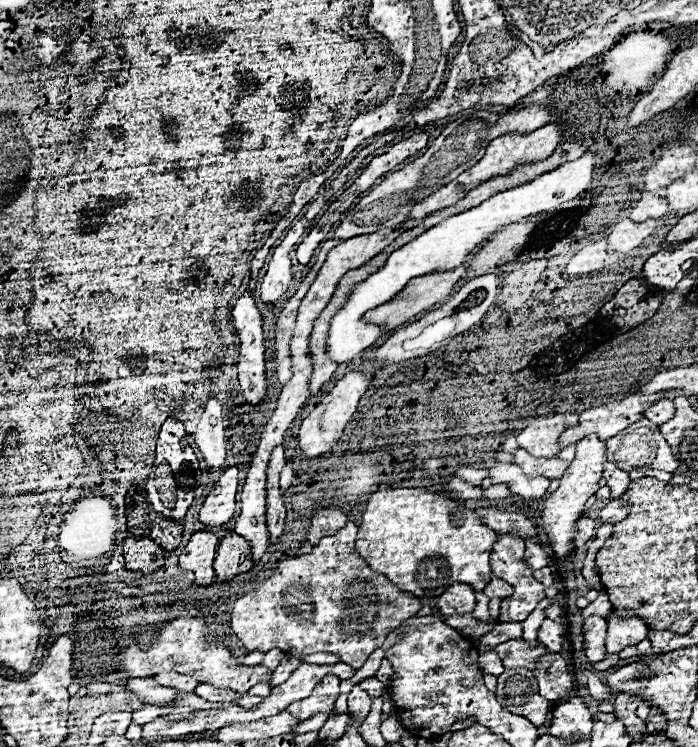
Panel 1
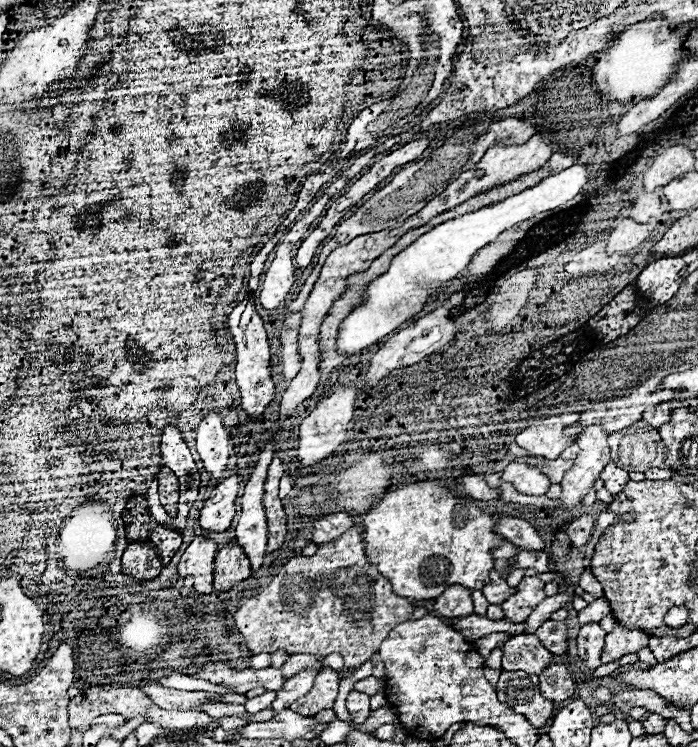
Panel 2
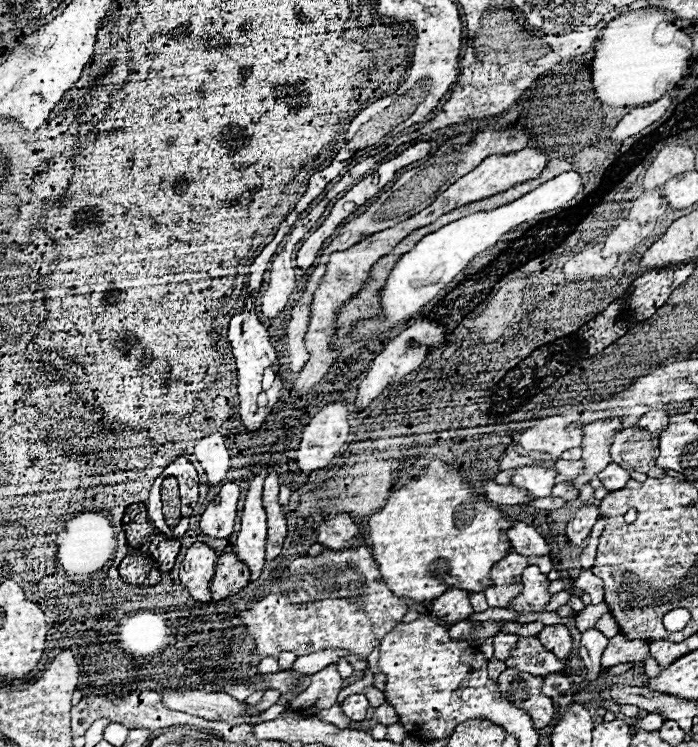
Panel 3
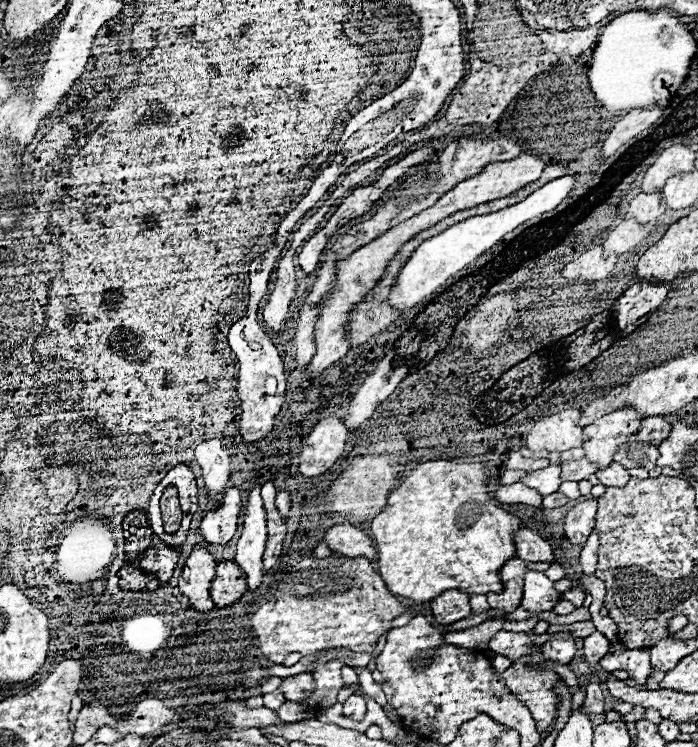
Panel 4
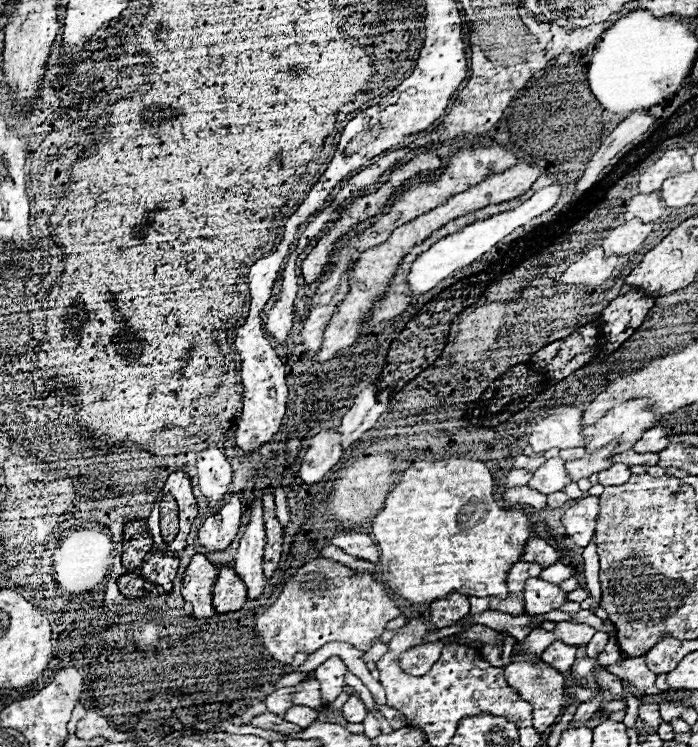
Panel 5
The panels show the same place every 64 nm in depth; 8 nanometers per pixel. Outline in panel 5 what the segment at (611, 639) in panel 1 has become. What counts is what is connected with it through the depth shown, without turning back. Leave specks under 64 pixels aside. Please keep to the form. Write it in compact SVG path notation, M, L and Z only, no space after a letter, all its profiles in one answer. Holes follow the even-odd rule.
M622 654L616 664L604 666L604 668L622 680L626 678L638 692L658 692L658 688L654 688L656 674L648 670L646 654L642 654L642 656Z

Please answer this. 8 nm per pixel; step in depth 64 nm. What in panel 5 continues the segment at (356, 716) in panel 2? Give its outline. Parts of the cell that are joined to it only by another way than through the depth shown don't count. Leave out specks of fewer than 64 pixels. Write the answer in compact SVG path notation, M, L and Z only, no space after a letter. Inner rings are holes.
M350 696L348 702L342 706L342 716L348 720L348 722L362 722L366 718L366 706L364 702L358 698L358 696Z

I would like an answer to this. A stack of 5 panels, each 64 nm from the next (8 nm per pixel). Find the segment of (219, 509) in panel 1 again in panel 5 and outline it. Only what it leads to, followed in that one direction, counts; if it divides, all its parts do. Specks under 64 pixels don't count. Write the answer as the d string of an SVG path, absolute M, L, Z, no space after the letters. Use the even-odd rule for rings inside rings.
M230 494L228 502L220 508L220 512L206 518L198 532L200 544L206 548L206 552L228 548L238 534L240 518L242 518L242 502L238 494Z

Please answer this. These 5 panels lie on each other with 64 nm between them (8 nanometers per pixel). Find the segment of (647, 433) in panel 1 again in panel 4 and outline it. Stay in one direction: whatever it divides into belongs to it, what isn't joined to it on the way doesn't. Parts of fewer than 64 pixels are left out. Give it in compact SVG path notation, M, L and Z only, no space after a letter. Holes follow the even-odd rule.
M630 436L626 444L618 446L618 450L614 452L614 462L622 464L624 468L654 468L656 460L658 460L660 452L656 446L652 444L642 444L638 442L636 436Z

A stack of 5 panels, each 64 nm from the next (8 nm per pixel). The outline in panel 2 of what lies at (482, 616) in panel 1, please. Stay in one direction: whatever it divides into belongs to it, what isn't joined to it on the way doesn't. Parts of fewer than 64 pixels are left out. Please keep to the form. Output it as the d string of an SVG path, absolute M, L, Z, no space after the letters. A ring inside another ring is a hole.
M474 590L474 592L472 592L472 600L474 600L474 614L484 616L484 614L486 614L486 608L488 608L490 602L484 598L484 594L482 594L480 590Z

